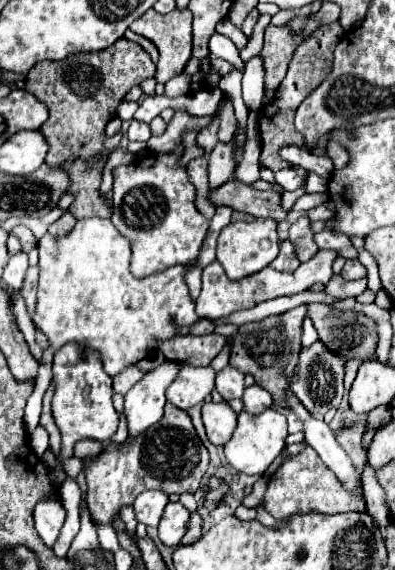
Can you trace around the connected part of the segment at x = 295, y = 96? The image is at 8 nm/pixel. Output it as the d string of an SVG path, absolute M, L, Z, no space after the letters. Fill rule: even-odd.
M329 23L329 25L321 25L319 29L315 29L309 37L305 37L305 41L295 49L293 53L293 59L289 63L289 69L287 69L287 75L285 79L281 81L273 101L267 105L267 107L261 107L261 113L259 113L259 125L265 125L263 123L263 117L269 119L269 125L265 127L257 127L259 129L259 141L261 141L261 157L259 157L259 165L261 167L267 167L271 171L281 171L281 169L287 169L291 167L291 163L287 163L285 159L281 159L279 155L279 149L287 147L287 145L295 145L295 147L301 147L305 149L305 139L301 133L295 131L293 127L293 117L295 117L295 111L297 107L301 105L301 101L327 77L327 73L331 71L333 67L333 51L339 43L343 35L343 29L339 23Z

